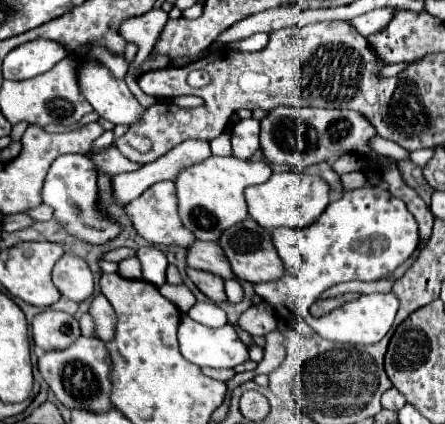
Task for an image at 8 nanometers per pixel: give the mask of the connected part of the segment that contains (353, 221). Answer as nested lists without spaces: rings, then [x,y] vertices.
[[[361,187],[361,189],[345,191],[341,199],[329,203],[329,207],[323,211],[323,215],[315,225],[307,229],[291,229],[291,227],[273,229],[271,237],[279,257],[285,263],[287,273],[277,281],[255,285],[255,291],[263,301],[267,301],[277,311],[277,315],[279,315],[279,307],[285,307],[295,315],[305,315],[311,303],[319,297],[319,293],[323,293],[327,287],[335,283],[353,281],[353,279],[359,281],[383,279],[391,275],[397,265],[407,261],[419,247],[419,229],[415,217],[411,217],[407,205],[397,197],[393,197],[391,191],[385,187]]]

